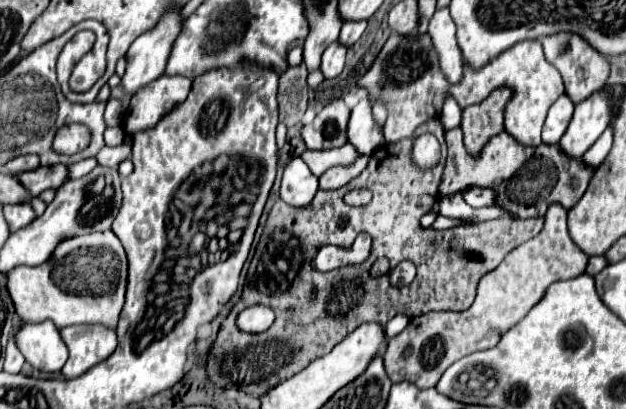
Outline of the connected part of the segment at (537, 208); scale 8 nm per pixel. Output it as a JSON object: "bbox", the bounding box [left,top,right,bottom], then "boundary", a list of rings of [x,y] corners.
{"bbox":[440,128,594,218],"boundary":[[[460,128],[446,130],[446,144],[448,160],[440,184],[440,194],[460,192],[468,186],[490,186],[498,192],[496,204],[504,206],[510,214],[520,218],[544,216],[546,206],[550,202],[560,202],[566,210],[572,208],[586,192],[586,186],[594,174],[594,168],[590,168],[582,158],[574,160],[554,144],[540,144],[538,148],[528,148],[516,142],[516,138],[508,132],[494,136],[484,146],[480,158],[472,158],[466,152]]]}

